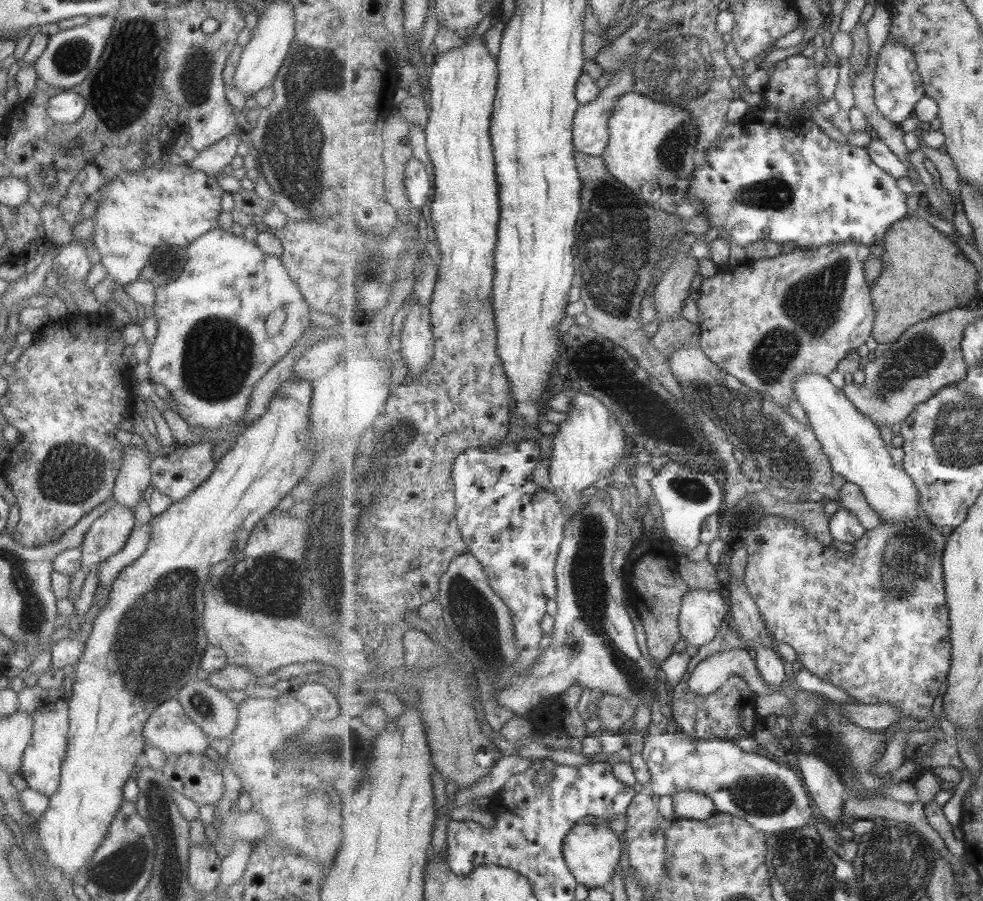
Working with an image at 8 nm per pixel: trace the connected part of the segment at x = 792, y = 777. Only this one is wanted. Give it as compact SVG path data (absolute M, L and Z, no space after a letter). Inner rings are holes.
M679 729L674 733L666 732L648 737L644 741L642 755L652 772L652 783L646 788L651 794L673 797L683 790L700 792L713 799L719 813L743 817L767 835L803 828L814 820L816 807L811 804L810 795L805 793L804 779L799 778L795 770L767 758L764 752L745 752L728 739L713 736L697 739Z

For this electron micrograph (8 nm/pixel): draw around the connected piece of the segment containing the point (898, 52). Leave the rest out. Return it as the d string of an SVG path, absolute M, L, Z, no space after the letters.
M892 36L877 57L874 88L876 89L876 103L881 112L889 120L899 124L905 122L907 118L915 116L917 103L926 96L914 52Z

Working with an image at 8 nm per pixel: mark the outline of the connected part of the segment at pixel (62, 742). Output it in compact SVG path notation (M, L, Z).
M60 699L55 703L39 706L29 714L32 718L32 733L23 751L18 772L29 788L49 798L58 787L60 766L67 750L69 736L68 702Z

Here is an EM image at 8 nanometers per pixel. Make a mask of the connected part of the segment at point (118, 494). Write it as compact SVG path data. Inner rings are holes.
M123 446L120 471L112 488L112 500L131 512L142 501L142 495L150 486L150 464L154 456L137 446Z

